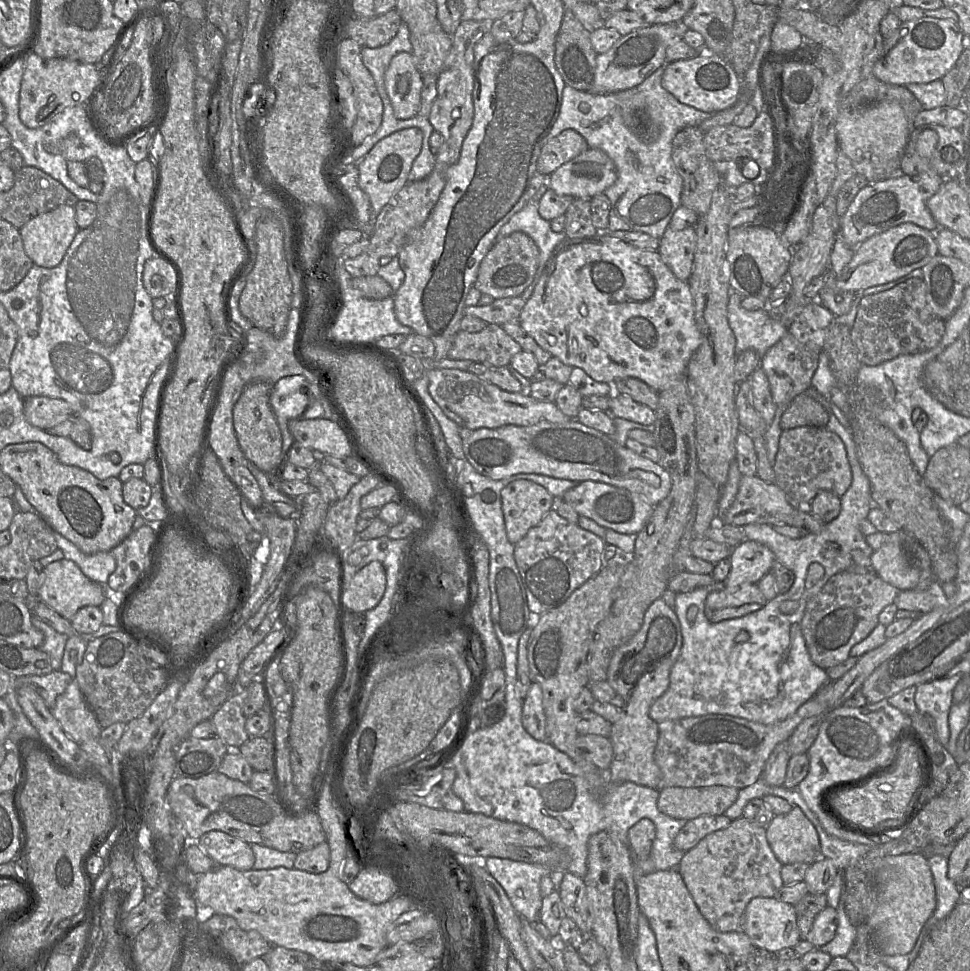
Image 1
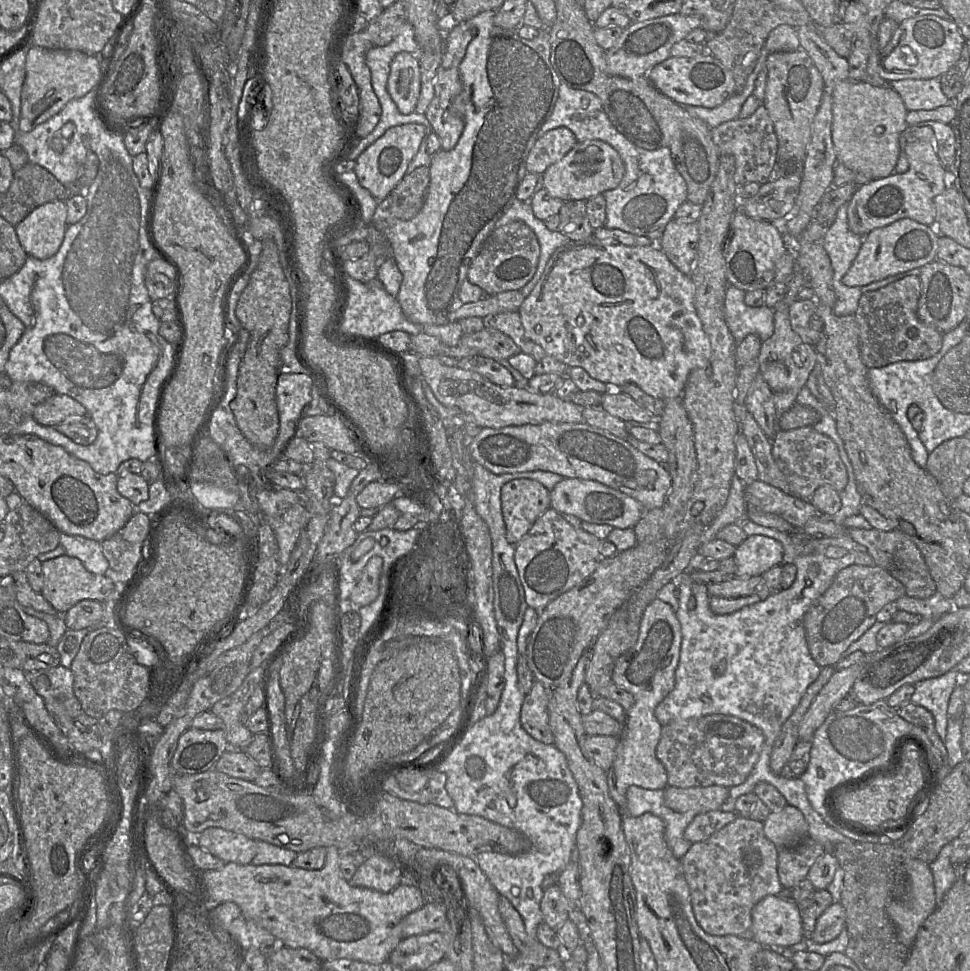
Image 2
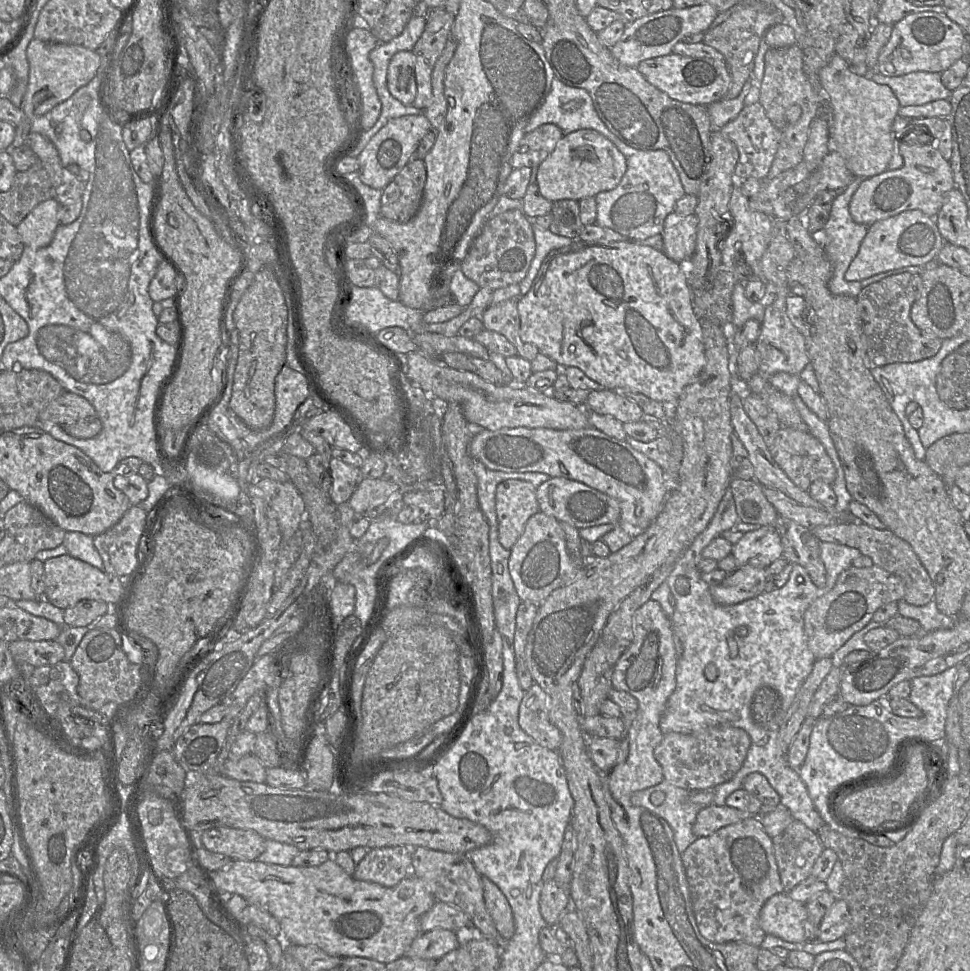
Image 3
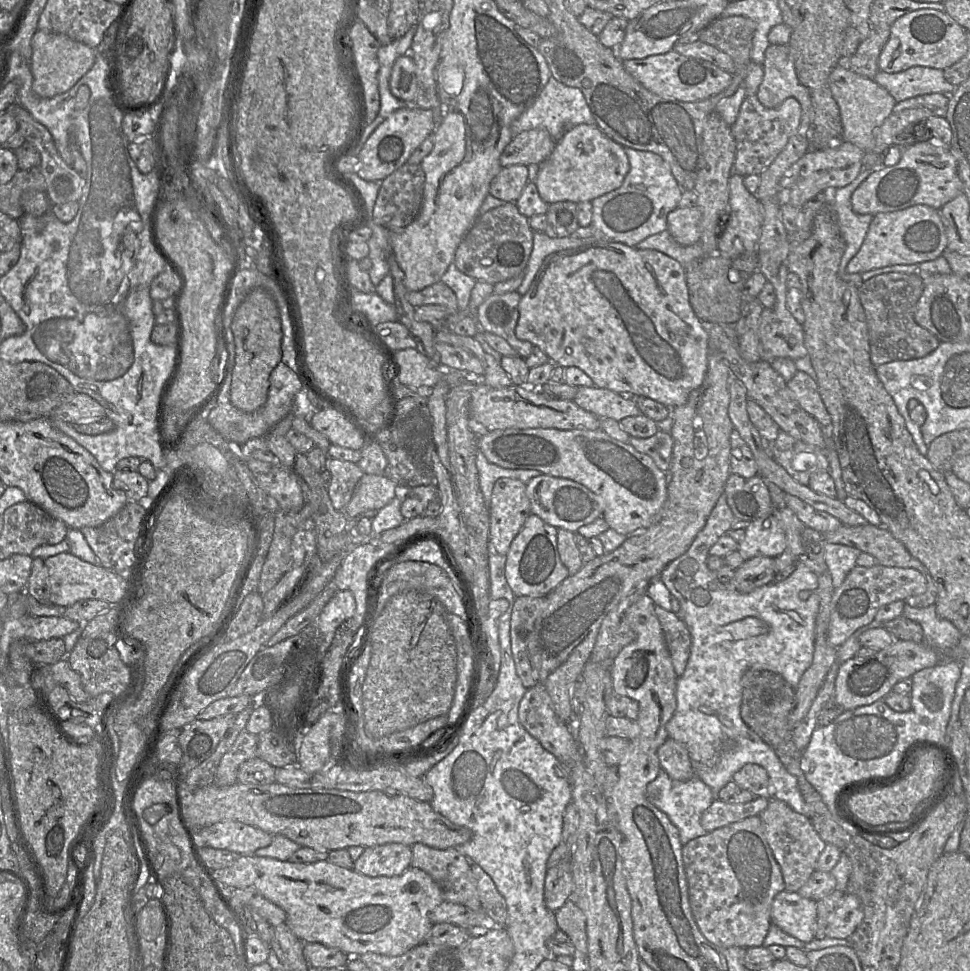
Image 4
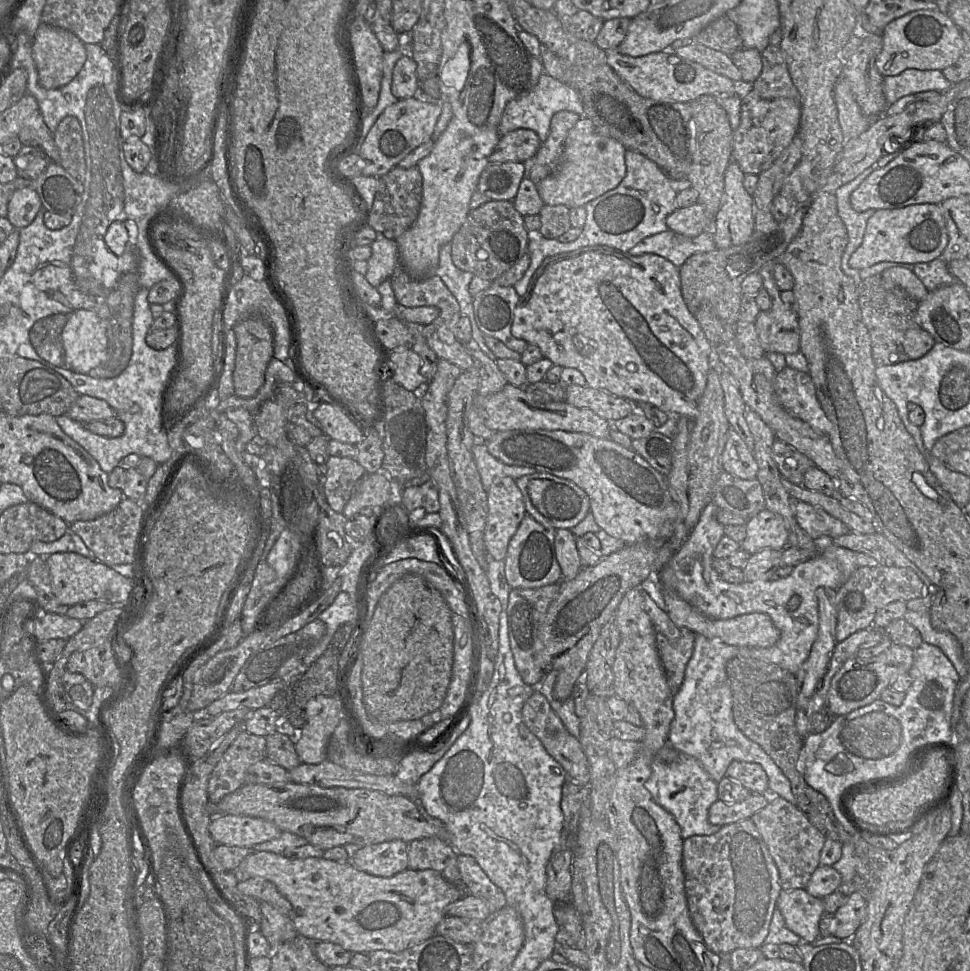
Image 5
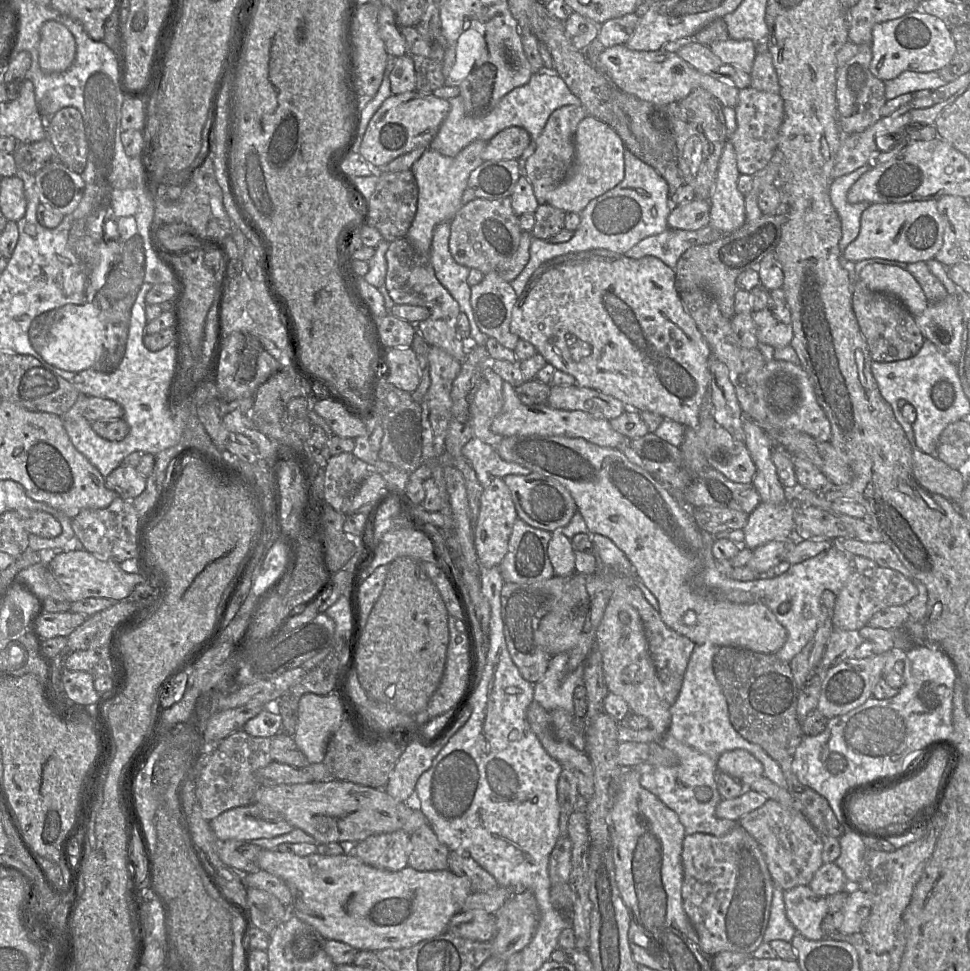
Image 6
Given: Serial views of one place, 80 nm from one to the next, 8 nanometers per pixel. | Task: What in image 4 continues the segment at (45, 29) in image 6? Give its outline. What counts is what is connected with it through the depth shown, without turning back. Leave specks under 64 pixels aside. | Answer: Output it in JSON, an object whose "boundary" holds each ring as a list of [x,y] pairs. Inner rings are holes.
{"boundary":[[[39,29],[32,37],[31,47],[32,89],[41,98],[52,98],[71,89],[91,69],[96,56],[96,49],[84,43],[64,34]]]}

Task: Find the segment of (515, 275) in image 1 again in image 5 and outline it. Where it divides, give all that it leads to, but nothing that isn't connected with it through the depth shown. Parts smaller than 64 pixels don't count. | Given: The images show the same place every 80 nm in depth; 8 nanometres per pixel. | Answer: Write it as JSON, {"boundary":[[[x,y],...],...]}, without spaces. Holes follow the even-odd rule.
{"boundary":[[[490,200],[469,212],[465,222],[454,235],[452,259],[461,270],[495,280],[514,266],[528,252],[529,232],[523,216],[509,200]]]}

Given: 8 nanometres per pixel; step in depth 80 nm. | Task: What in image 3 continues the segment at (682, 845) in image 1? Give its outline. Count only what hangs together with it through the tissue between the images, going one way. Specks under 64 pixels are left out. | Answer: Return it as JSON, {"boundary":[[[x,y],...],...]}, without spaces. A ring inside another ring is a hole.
{"boundary":[[[711,804],[700,810],[693,824],[692,831],[697,838],[710,836],[725,826],[738,823],[751,816],[746,811],[727,805],[717,806]]]}

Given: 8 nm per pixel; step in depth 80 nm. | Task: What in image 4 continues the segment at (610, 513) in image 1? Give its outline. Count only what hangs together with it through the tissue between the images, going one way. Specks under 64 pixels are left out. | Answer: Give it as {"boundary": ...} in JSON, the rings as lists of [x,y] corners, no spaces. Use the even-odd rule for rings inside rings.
{"boundary":[[[540,475],[526,483],[526,495],[530,501],[531,513],[547,524],[573,533],[586,524],[602,517],[603,500],[582,484],[562,477]]]}

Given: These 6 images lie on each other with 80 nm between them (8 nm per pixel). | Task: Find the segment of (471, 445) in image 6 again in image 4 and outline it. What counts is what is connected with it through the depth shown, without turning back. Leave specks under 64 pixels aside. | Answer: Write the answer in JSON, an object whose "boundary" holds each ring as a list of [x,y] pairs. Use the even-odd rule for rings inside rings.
{"boundary":[[[479,450],[476,452],[475,464],[478,471],[481,491],[487,506],[491,500],[494,483],[499,478],[517,479],[526,484],[530,479],[543,475],[537,470],[502,468],[491,463]]]}

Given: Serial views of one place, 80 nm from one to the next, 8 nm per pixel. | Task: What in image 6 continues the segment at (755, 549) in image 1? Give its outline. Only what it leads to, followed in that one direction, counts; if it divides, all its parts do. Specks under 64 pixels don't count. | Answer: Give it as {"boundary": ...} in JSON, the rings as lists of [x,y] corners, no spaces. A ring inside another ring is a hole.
{"boundary":[[[791,501],[782,505],[761,502],[749,514],[743,528],[744,546],[752,550],[774,540],[793,540],[796,503]]]}

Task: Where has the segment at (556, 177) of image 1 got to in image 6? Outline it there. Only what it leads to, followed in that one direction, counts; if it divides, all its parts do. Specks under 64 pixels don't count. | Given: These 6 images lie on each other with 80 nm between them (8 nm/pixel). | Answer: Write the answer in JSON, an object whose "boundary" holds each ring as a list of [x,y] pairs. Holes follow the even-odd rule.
{"boundary":[[[589,114],[578,124],[574,144],[575,158],[570,173],[548,193],[546,202],[565,212],[579,213],[591,200],[614,188],[624,179],[625,145],[612,127]]]}

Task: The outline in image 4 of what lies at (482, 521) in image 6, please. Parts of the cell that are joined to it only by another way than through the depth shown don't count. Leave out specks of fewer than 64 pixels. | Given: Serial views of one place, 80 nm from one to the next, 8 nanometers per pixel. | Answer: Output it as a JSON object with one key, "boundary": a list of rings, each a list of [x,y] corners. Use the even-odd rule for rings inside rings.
{"boundary":[[[499,478],[493,486],[488,503],[490,518],[489,542],[506,555],[511,542],[531,514],[526,484],[512,478]]]}

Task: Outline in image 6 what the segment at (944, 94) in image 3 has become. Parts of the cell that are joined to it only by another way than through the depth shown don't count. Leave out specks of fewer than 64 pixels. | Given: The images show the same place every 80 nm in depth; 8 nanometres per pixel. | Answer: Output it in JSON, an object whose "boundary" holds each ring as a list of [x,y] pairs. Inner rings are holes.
{"boundary":[[[904,71],[898,77],[885,81],[885,97],[891,100],[918,90],[933,91],[947,83],[938,72]]]}

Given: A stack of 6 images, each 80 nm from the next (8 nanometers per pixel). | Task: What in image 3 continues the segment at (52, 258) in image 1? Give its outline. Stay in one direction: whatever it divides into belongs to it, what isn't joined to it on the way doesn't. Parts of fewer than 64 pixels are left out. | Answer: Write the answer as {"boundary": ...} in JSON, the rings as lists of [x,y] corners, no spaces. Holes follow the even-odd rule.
{"boundary":[[[56,199],[45,200],[18,224],[17,230],[25,246],[40,249],[51,243],[60,225],[59,205]]]}

